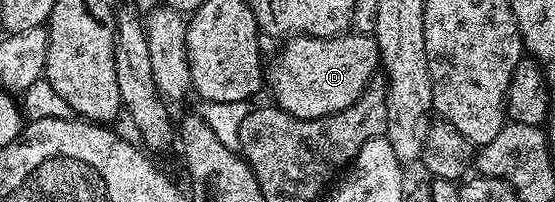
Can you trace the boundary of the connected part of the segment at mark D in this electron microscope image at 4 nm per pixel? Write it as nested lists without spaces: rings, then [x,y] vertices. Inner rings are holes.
[[[344,31],[337,37],[298,36],[284,43],[283,57],[267,69],[274,104],[297,119],[317,119],[345,111],[369,88],[371,76],[380,68],[374,36],[354,31]]]

